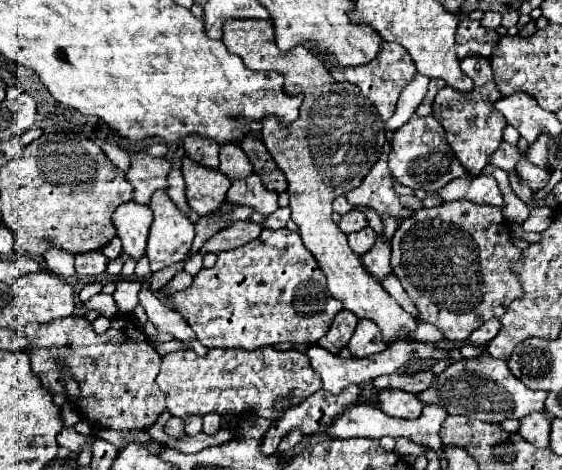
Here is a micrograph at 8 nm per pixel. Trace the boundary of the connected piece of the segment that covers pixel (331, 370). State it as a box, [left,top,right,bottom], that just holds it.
[307,340,451,394]

